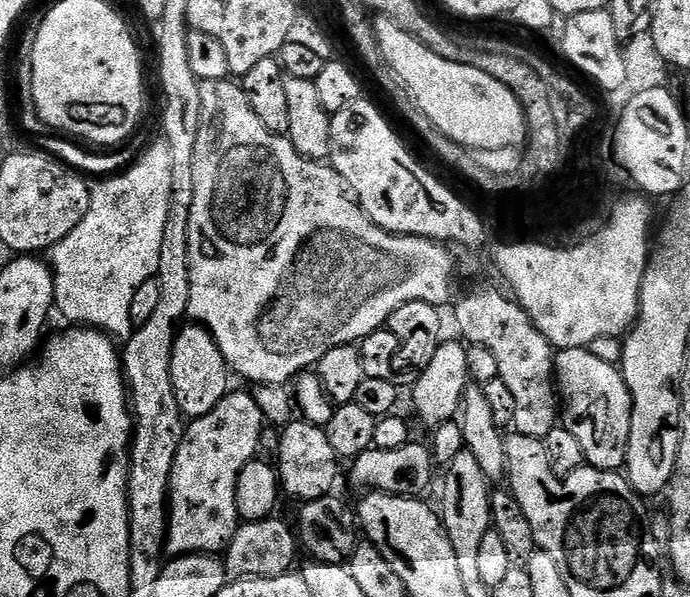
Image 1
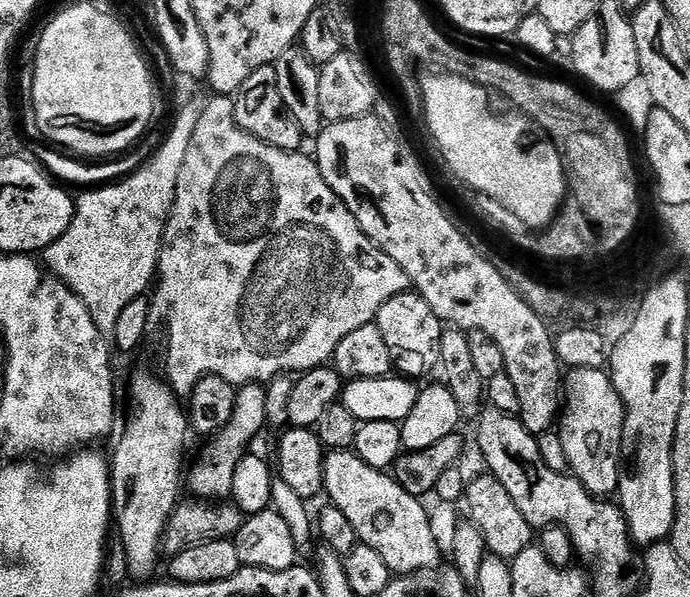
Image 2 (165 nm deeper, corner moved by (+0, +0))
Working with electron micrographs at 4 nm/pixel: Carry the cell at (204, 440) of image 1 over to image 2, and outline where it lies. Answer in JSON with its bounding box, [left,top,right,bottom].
[186,384,269,502]

